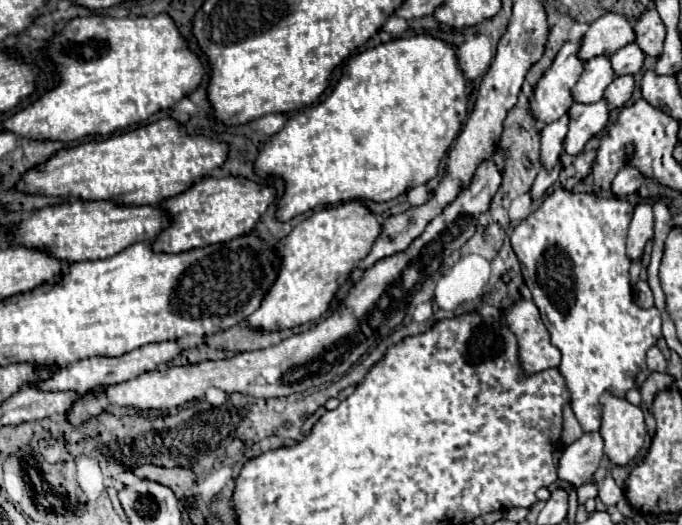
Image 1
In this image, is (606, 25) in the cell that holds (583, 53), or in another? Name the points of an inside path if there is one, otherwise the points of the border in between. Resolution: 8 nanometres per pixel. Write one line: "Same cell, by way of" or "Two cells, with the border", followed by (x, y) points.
Same cell, by way of (593, 32)

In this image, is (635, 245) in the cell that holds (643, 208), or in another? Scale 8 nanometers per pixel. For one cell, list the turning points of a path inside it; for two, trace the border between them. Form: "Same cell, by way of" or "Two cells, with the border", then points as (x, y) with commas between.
Same cell, by way of (636, 227)

